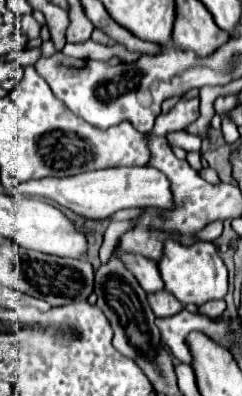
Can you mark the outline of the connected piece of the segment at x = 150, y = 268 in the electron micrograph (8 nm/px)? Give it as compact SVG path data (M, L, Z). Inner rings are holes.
M114 248L114 254L120 256L120 260L124 260L124 264L128 264L128 270L134 272L138 284L146 292L162 290L164 282L160 278L160 272L158 272L158 266L154 260L148 260L146 256L128 256L126 252L120 252L118 248Z

